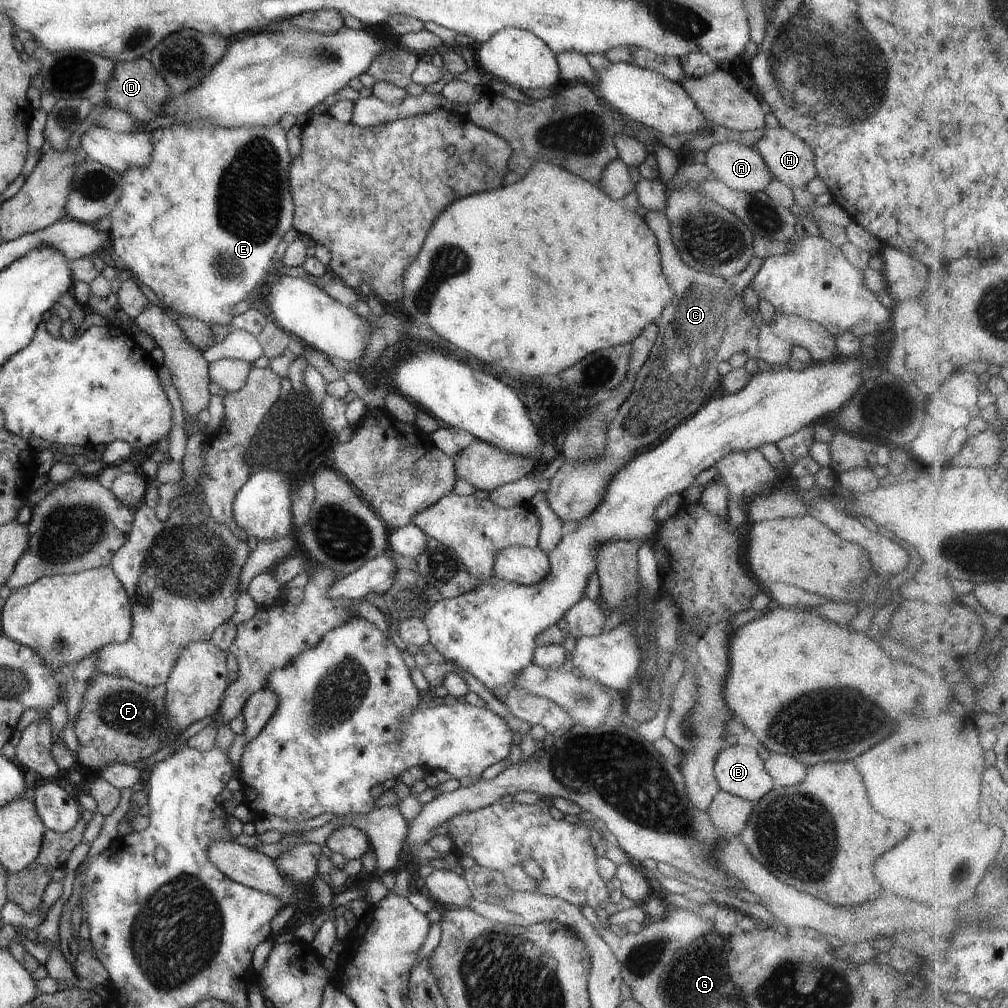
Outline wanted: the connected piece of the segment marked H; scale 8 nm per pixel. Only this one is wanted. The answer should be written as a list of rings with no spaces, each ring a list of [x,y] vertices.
[[[764,127],[764,133],[753,144],[775,181],[790,189],[805,188],[817,171],[813,151],[795,134],[784,128]]]

